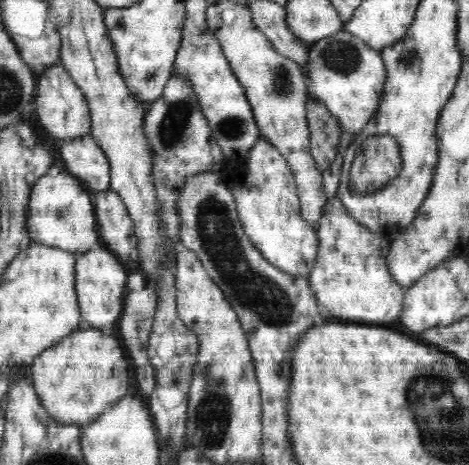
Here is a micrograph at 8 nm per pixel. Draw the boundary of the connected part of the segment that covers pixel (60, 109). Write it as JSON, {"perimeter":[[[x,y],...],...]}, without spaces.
{"perimeter":[[[62,61],[51,64],[42,74],[38,74],[34,97],[35,112],[41,126],[55,138],[71,141],[89,135],[91,130],[90,108],[79,85],[71,78]]]}

